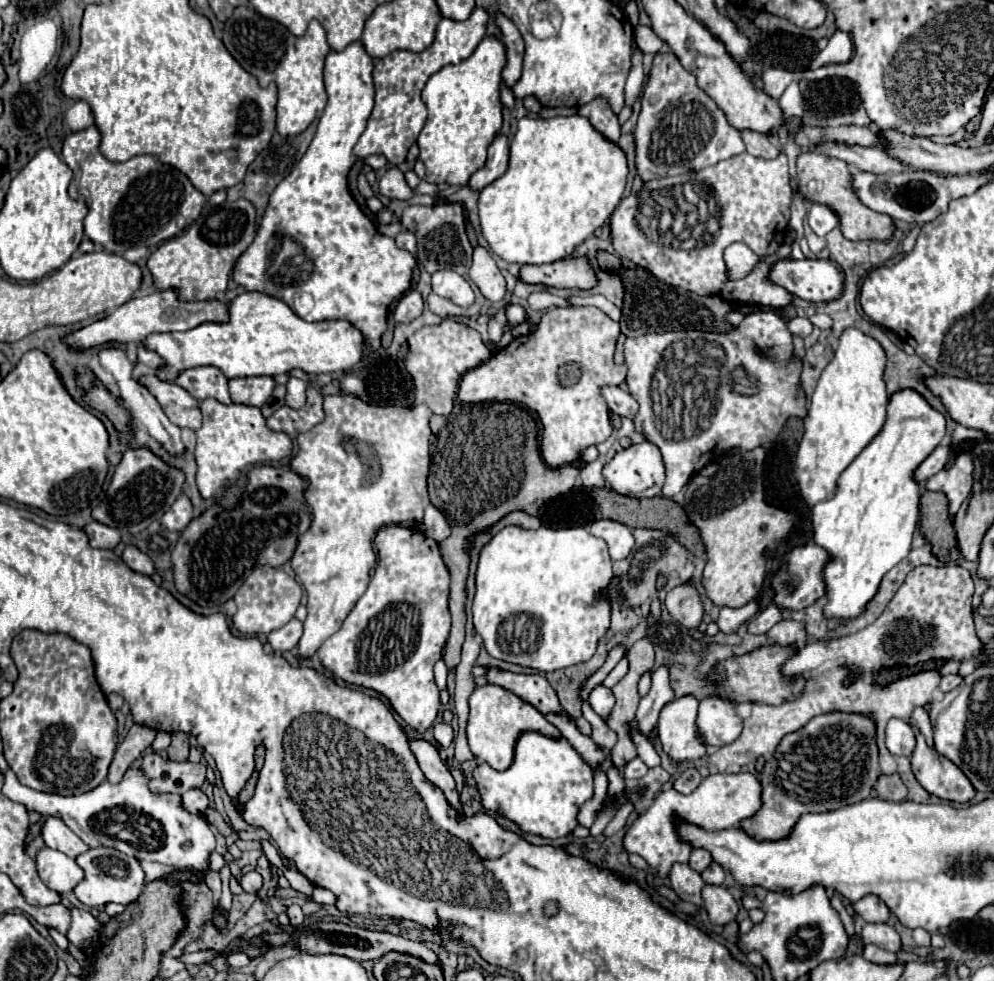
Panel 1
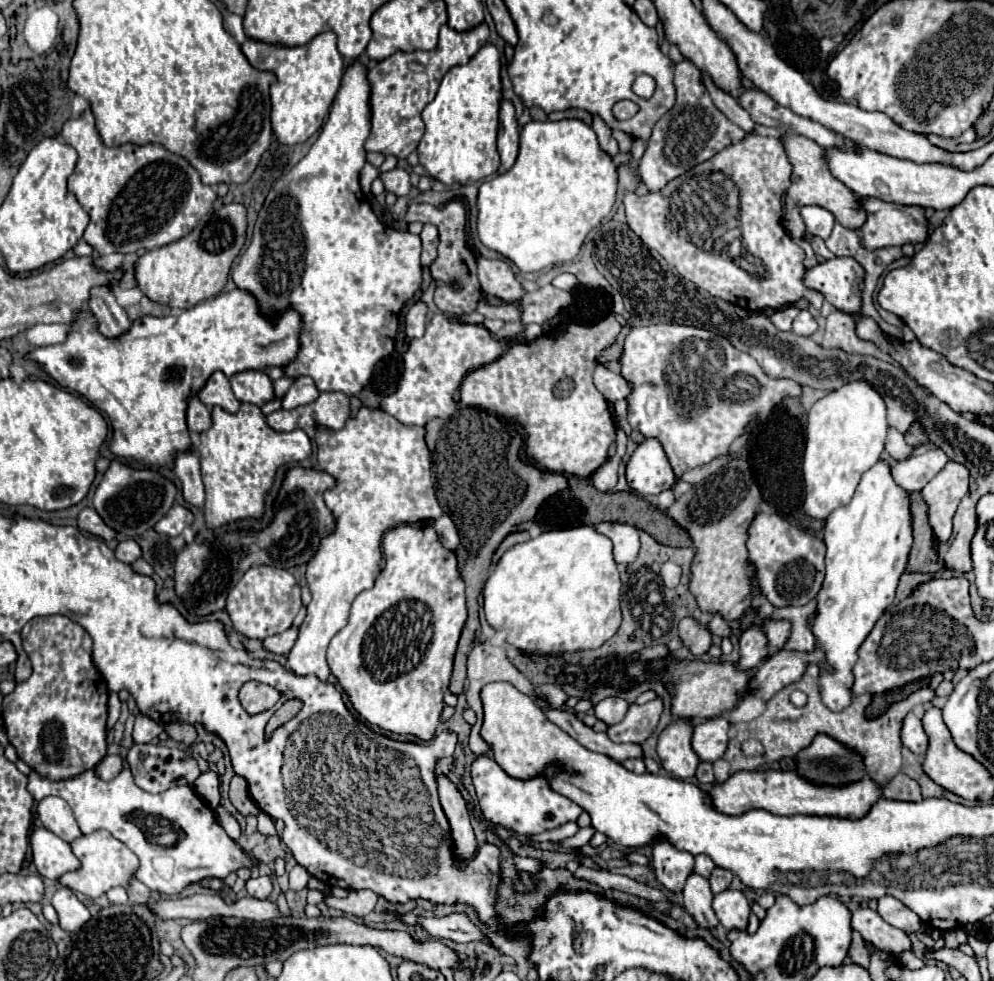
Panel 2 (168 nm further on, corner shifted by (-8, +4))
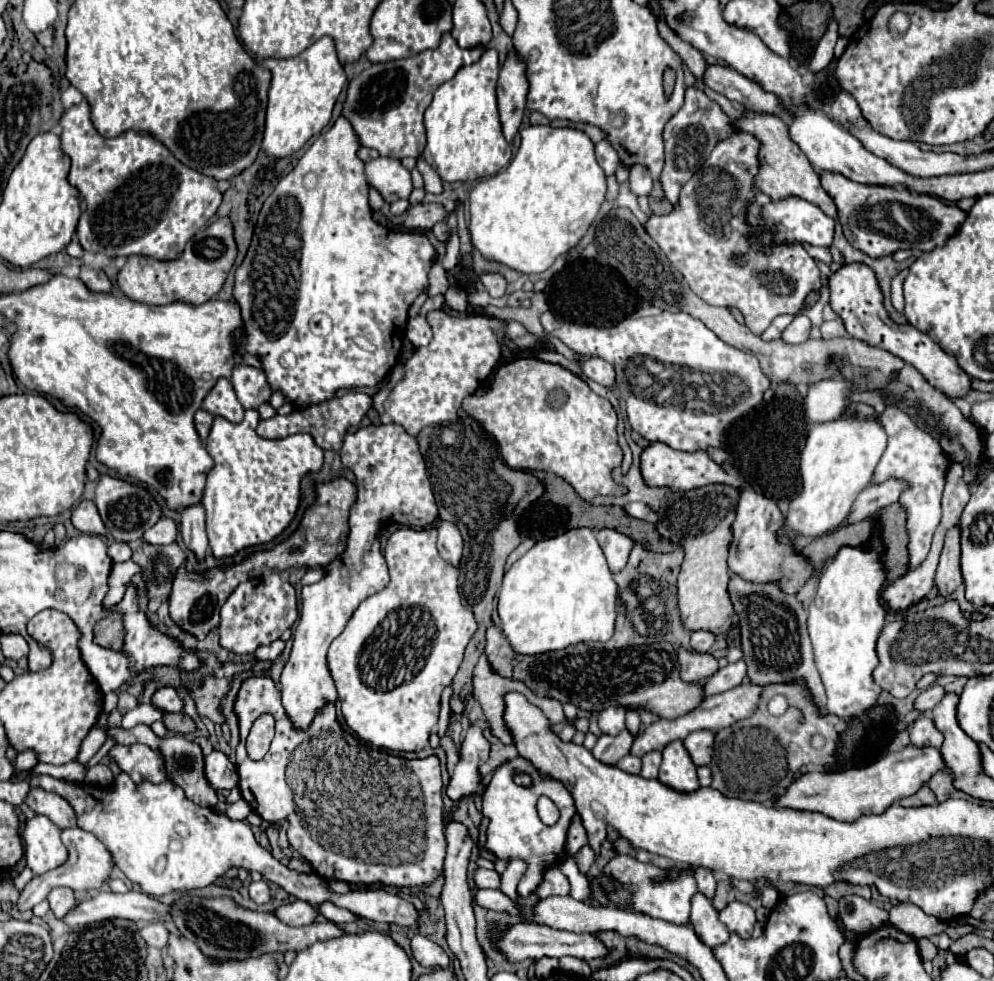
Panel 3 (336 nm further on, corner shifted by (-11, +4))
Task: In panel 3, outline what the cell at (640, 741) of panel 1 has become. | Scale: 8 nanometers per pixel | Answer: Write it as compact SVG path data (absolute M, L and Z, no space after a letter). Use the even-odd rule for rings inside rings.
M652 751L652 753L646 753L642 757L642 777L646 779L656 779L658 777L658 767L660 767L660 753L658 751Z

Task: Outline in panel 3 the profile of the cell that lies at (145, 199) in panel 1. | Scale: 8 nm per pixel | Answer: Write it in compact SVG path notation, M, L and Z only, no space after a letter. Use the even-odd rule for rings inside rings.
M82 99L78 105L72 105L70 109L64 109L60 127L62 151L72 159L68 179L84 195L88 205L80 215L76 235L82 249L90 253L104 253L108 257L144 255L158 261L178 259L184 251L184 245L200 227L204 227L204 223L216 213L218 205L222 203L222 193L216 187L216 179L180 163L162 143L158 143L158 139L136 131L126 131L112 139L102 137L90 121L90 107L86 99Z

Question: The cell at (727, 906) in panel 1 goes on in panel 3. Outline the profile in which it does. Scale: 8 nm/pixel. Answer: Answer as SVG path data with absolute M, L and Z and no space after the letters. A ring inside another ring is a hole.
M734 901L734 903L730 903L730 907L726 907L726 911L720 913L720 921L732 933L740 935L742 939L750 939L754 923L756 923L756 915L754 915L754 909L750 905Z

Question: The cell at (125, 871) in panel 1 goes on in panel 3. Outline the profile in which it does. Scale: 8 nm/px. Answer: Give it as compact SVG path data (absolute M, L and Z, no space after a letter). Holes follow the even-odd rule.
M68 827L68 829L62 829L60 837L62 837L64 847L68 847L68 859L60 867L34 877L24 887L24 891L18 897L18 911L30 911L36 903L46 899L46 895L54 887L70 887L74 891L90 891L90 889L98 889L108 879L108 873L112 869L112 859L110 859L110 853L106 851L106 847L102 847L102 843L94 835L90 835L88 831L84 831L80 827Z

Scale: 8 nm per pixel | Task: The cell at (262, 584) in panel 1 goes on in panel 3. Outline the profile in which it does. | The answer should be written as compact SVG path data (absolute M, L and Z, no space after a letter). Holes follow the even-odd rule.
M266 573L260 579L252 579L240 583L236 591L226 599L220 611L220 647L228 649L236 655L254 653L262 645L270 645L272 641L280 639L280 635L290 629L290 625L298 617L298 603L294 587L278 573Z

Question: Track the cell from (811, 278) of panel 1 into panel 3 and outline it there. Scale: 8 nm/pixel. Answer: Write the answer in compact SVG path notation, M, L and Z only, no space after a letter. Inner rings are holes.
M852 263L852 265L842 265L836 273L830 277L830 305L832 309L842 317L846 331L850 337L866 341L870 345L882 347L890 351L892 355L900 357L904 363L916 367L924 379L940 389L948 397L964 397L970 391L970 375L966 375L956 359L942 351L934 339L930 339L926 333L918 331L912 325L896 325L886 309L884 309L884 297L878 287L876 275L870 267Z

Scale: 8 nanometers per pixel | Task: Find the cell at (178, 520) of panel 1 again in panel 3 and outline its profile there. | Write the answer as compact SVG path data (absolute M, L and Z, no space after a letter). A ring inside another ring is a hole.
M162 517L154 527L150 527L144 535L142 535L142 541L150 543L150 545L170 545L176 541L176 523L172 519L166 519Z

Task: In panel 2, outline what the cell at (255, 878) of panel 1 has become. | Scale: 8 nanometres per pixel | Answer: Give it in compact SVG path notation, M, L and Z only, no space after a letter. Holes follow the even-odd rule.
M259 875L259 877L251 877L245 885L245 889L249 891L251 897L257 899L267 899L273 891L273 879L269 875Z

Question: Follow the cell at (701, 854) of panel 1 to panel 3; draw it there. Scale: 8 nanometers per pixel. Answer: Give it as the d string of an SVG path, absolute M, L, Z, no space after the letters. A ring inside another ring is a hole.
M698 867L698 869L694 869L694 879L698 883L698 891L702 895L706 895L708 899L712 899L714 893L716 893L716 879L714 879L712 871L708 871L704 867Z

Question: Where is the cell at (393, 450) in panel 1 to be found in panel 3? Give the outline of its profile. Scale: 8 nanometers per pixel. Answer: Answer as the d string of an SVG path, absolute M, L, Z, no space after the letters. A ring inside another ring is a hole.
M390 423L390 425L368 425L358 429L356 433L348 433L344 437L344 445L340 449L340 457L342 463L356 475L358 481L358 501L350 511L350 535L348 535L348 545L346 551L326 567L328 575L314 583L314 585L304 585L302 593L300 593L300 621L294 633L294 645L292 645L292 653L290 659L280 675L280 693L282 693L282 705L286 709L286 715L290 717L292 725L296 729L308 729L312 719L318 715L318 711L326 705L326 703L336 703L338 695L336 695L336 687L332 681L332 675L326 667L326 651L328 645L344 631L346 623L350 621L350 617L354 615L354 611L358 609L358 605L378 593L380 589L386 587L388 583L388 569L386 569L386 561L380 553L380 535L386 523L396 521L402 523L406 527L412 529L426 529L430 527L436 519L438 519L438 507L436 507L436 499L432 493L432 485L428 481L426 475L426 467L424 467L424 459L418 451L418 441L408 435L402 427Z

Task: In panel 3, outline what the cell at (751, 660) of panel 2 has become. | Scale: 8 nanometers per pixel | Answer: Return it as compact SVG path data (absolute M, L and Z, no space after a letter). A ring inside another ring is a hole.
M744 659L736 661L736 663L730 663L726 665L724 669L720 669L716 675L712 675L704 685L704 697L712 697L712 695L718 695L718 693L724 693L736 685L740 685L746 677L746 663Z

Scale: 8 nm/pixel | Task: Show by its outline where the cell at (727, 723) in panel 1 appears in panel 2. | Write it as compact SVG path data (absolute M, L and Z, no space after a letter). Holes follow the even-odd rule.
M711 717L705 719L701 725L693 727L693 749L701 757L701 761L715 761L723 757L727 743L729 743L729 729L731 723L727 717Z

